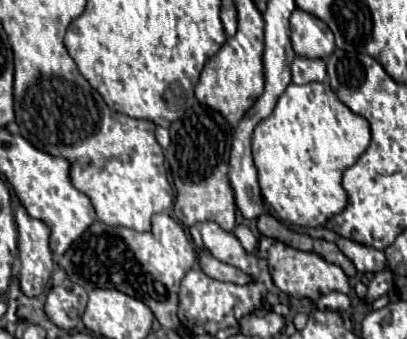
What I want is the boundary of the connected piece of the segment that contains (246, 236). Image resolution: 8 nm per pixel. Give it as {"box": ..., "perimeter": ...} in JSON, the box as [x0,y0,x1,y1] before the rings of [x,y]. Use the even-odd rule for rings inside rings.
{"box":[233,225,258,253],"perimeter":[[[238,225],[235,227],[233,232],[247,253],[255,253],[255,249],[257,249],[258,239],[247,226]]]}

